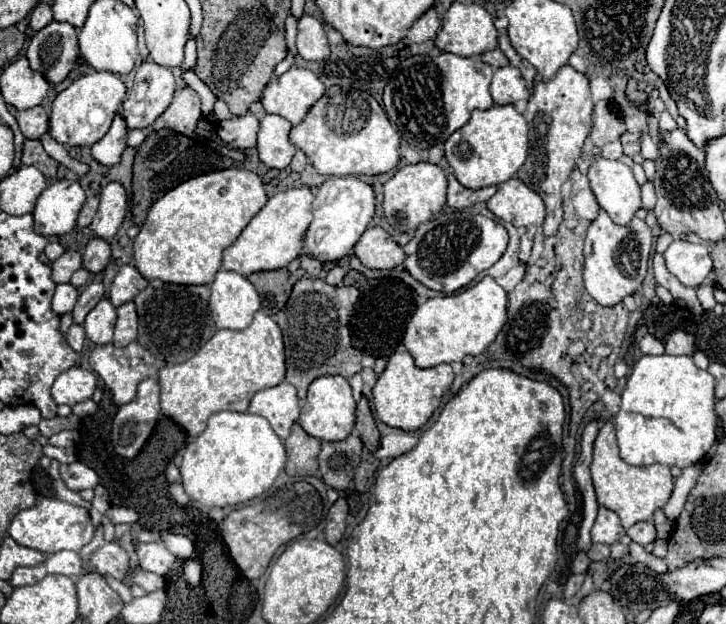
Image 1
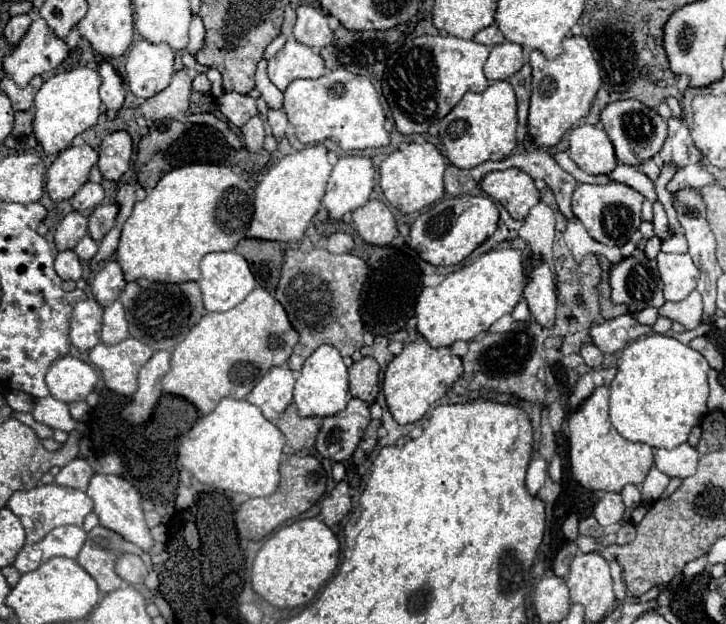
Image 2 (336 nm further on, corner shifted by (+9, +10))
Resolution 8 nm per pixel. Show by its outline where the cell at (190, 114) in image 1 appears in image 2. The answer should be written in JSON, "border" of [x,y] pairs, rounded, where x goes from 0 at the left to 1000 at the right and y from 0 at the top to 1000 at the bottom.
{"border":[[[253,112],[240,115],[231,141],[226,141],[220,151],[198,160],[193,167],[193,179],[201,192],[240,189],[240,192],[253,196],[256,176],[262,167],[262,147],[264,147],[264,122]]]}

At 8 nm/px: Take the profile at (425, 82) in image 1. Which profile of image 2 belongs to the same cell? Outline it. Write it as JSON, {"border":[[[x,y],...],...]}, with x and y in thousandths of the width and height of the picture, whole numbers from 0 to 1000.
{"border":[[[576,58],[545,80],[545,90],[532,103],[526,144],[548,212],[590,212],[590,205],[609,192],[642,147],[667,147],[672,141],[672,128],[664,109],[672,87],[675,80],[667,71],[628,58]]]}

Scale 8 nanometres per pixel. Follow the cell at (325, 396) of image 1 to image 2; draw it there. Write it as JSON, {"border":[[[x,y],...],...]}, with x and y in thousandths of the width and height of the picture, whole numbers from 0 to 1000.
{"border":[[[441,554],[435,564],[419,580],[408,619],[405,619],[405,647],[410,654],[410,663],[424,670],[424,667],[460,667],[471,660],[482,641],[482,625],[479,620],[479,590],[471,580],[468,564],[460,554]]]}

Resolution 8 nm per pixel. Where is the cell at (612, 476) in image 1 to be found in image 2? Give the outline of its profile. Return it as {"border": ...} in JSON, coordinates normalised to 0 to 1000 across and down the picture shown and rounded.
{"border":[[[835,619],[821,622],[804,647],[782,667],[785,686],[785,744],[788,763],[810,785],[854,788],[862,776],[882,779],[901,747],[901,721],[893,712],[865,708],[837,673],[840,628]]]}

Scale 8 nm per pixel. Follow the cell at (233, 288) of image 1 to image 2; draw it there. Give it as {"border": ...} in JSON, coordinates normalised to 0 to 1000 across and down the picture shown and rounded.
{"border":[[[292,404],[275,420],[275,465],[281,474],[281,494],[287,500],[311,500],[331,487],[350,462],[353,449],[342,429],[342,420],[328,404]]]}

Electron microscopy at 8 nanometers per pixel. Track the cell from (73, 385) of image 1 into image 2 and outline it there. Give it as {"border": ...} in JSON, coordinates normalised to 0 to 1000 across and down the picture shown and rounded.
{"border":[[[88,571],[77,577],[63,596],[63,615],[69,631],[85,644],[118,641],[135,609],[132,593],[102,571]]]}

